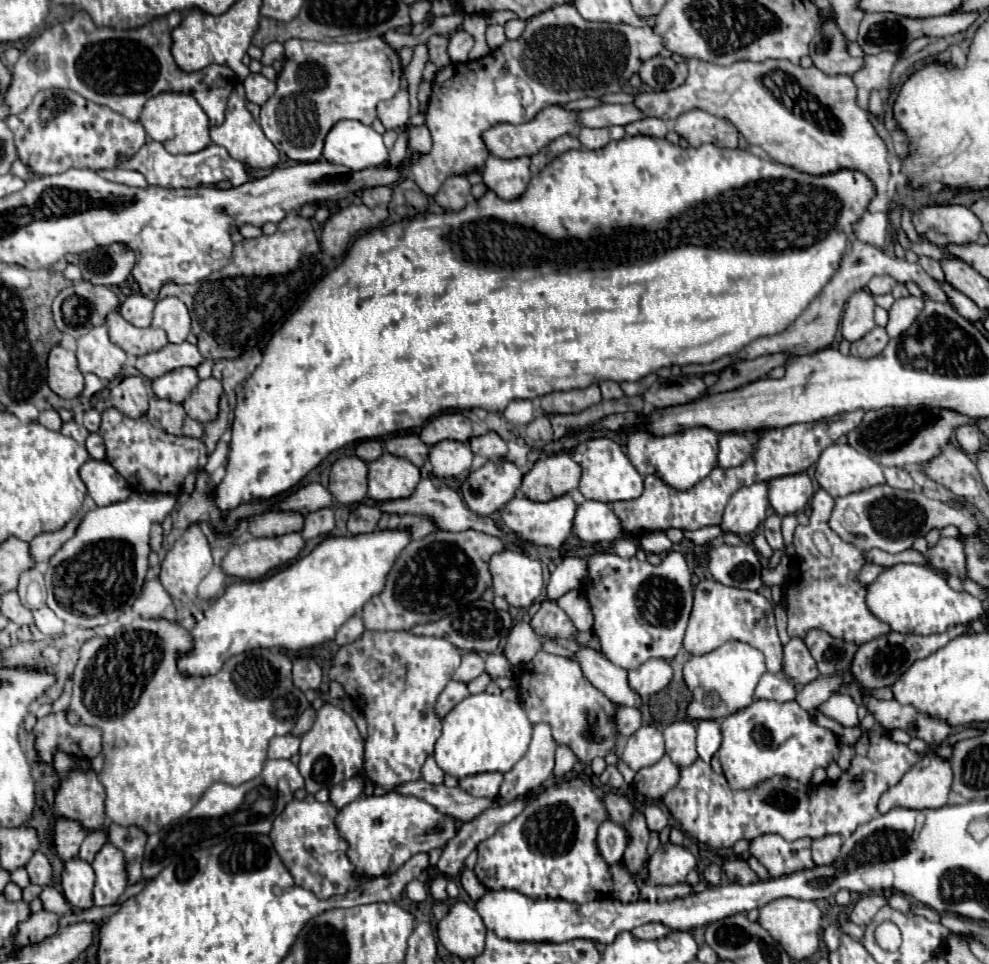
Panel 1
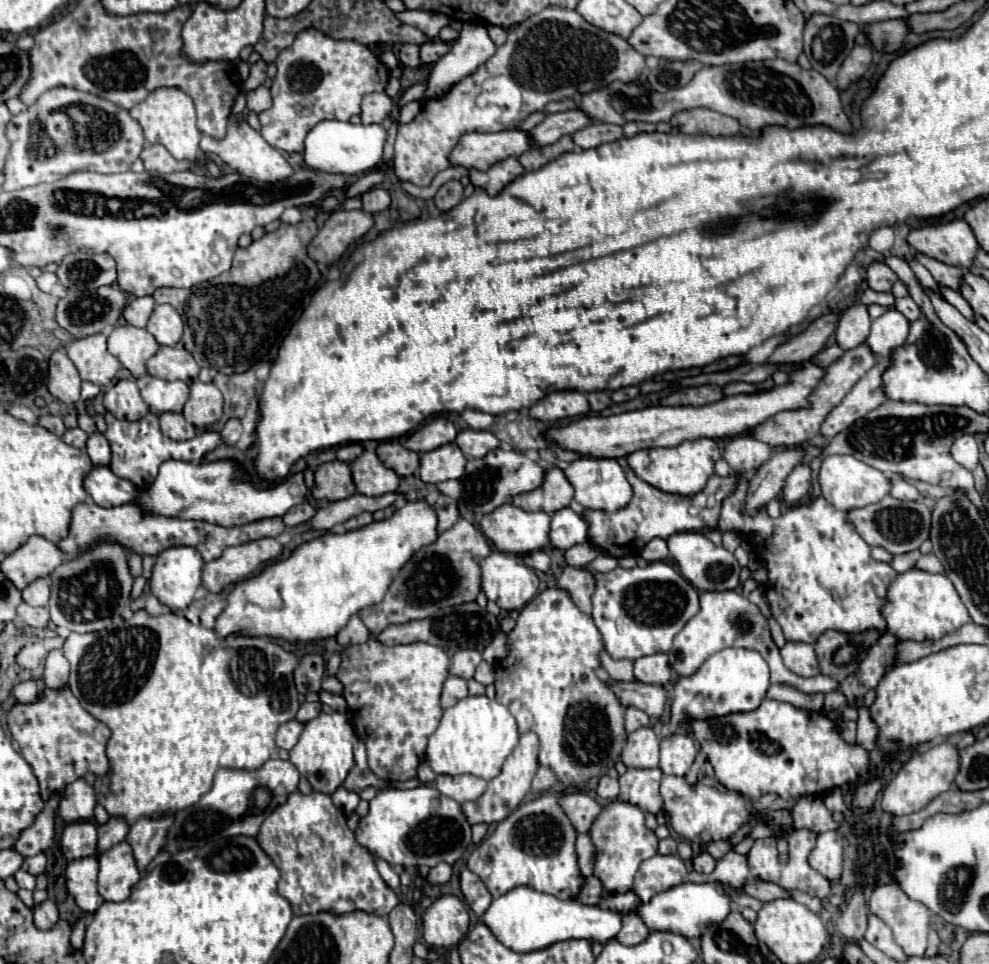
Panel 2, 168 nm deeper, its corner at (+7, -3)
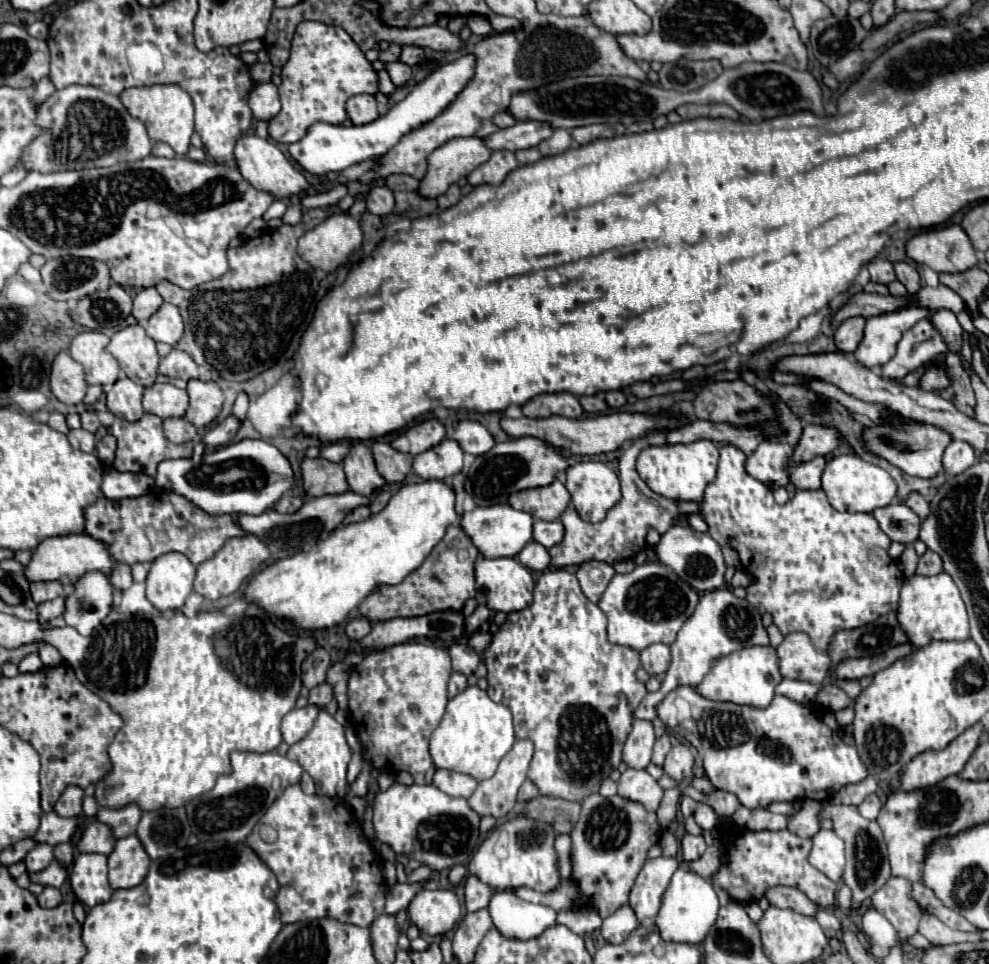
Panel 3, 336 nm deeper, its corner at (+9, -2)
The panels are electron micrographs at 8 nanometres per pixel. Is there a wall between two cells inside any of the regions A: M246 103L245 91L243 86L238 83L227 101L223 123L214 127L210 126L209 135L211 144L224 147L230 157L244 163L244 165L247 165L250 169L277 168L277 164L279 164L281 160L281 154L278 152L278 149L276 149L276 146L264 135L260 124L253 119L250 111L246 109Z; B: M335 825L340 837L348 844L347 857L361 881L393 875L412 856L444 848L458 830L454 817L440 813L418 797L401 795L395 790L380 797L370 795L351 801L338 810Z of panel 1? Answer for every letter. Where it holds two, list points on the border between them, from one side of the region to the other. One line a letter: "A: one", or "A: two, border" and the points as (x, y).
A: one
B: one

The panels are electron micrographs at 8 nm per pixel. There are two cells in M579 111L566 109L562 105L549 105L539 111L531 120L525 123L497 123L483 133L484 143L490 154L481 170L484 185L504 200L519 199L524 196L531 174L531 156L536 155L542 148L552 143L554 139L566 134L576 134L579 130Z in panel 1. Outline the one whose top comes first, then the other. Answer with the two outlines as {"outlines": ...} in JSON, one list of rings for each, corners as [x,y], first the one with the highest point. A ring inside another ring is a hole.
{"outlines":[[[[549,105],[539,111],[531,120],[525,123],[497,123],[483,133],[484,143],[491,155],[500,159],[514,159],[515,157],[531,157],[536,155],[542,148],[552,143],[554,139],[566,134],[576,134],[579,130],[579,111],[566,109],[562,105]]],[[[489,155],[481,170],[484,185],[504,200],[519,199],[524,196],[533,175],[530,171],[531,157],[500,159]]]]}

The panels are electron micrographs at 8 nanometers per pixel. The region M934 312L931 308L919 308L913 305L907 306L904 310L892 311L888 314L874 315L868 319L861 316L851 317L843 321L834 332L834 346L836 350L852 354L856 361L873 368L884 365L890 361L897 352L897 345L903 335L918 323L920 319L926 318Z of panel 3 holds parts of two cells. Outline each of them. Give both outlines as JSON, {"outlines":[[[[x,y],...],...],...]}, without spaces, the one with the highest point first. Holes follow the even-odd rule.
{"outlines":[[[[910,305],[904,310],[866,319],[864,337],[853,354],[855,360],[870,368],[884,365],[894,357],[897,345],[906,331],[932,312],[934,310],[931,308]]],[[[861,316],[851,317],[851,319],[843,321],[834,332],[833,342],[836,350],[853,355],[864,337],[865,326],[866,319]]]]}

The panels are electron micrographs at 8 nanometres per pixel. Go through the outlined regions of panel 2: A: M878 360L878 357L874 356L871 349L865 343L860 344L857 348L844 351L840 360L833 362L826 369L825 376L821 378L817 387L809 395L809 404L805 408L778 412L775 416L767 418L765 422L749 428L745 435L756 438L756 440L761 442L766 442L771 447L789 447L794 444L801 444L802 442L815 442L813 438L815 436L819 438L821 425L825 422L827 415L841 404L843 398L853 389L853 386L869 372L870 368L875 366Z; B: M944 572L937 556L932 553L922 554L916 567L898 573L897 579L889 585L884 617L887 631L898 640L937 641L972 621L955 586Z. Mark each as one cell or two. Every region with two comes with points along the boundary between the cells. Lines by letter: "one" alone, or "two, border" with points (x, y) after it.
A: one
B: two, border (915, 567), (932, 573), (943, 573)

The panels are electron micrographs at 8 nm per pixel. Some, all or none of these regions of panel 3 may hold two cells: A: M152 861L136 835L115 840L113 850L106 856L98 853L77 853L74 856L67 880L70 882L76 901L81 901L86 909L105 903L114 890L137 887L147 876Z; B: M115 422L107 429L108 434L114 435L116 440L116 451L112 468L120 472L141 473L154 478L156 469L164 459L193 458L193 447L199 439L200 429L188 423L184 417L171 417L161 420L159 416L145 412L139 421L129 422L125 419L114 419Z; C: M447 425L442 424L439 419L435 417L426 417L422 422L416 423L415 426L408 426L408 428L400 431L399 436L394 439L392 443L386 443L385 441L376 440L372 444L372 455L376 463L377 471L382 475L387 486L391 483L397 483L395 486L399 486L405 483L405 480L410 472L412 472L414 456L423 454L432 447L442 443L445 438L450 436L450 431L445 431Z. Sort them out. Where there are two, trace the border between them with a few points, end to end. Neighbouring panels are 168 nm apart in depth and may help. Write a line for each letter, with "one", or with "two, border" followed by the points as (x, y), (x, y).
A: two, border (107, 856), (107, 879), (109, 885), (114, 889)
B: two, border (162, 420), (163, 433), (172, 442), (181, 443), (187, 440), (196, 440)
C: two, border (390, 443), (396, 450), (413, 456)

